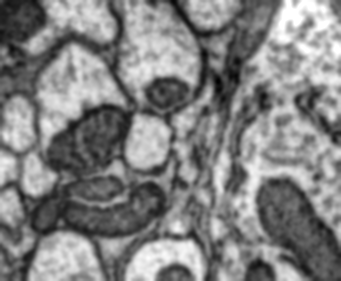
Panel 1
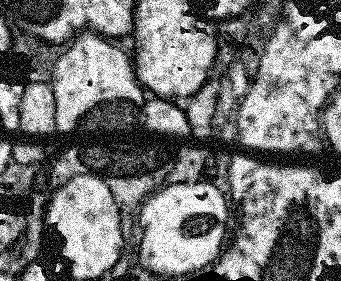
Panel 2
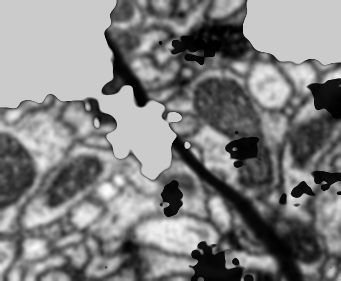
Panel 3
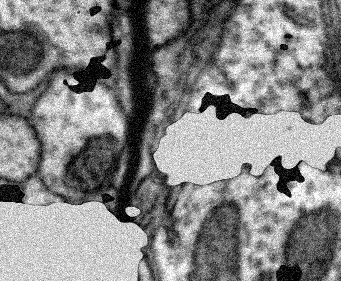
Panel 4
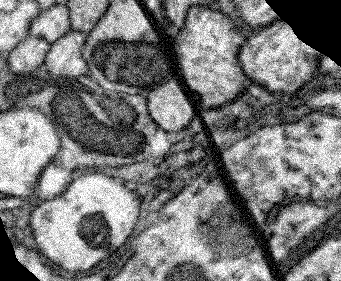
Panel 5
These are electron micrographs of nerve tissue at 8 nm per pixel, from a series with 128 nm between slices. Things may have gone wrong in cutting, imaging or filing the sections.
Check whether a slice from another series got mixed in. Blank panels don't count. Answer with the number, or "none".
3

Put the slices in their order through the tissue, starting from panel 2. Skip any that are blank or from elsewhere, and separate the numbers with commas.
2, 5, 1, 4

